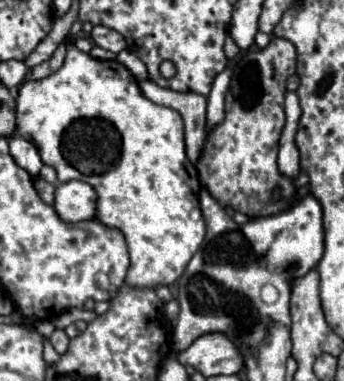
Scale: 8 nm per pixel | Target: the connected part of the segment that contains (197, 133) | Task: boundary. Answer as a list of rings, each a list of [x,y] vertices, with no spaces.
[[[140,81],[140,91],[156,105],[170,107],[182,115],[186,155],[192,163],[198,161],[202,145],[206,141],[206,97],[198,93],[178,93],[172,89],[162,89],[154,81]]]

